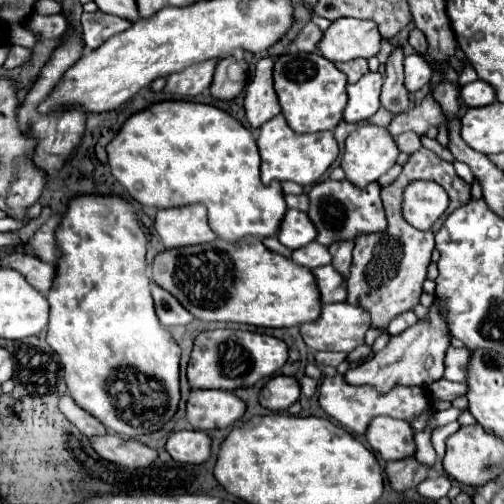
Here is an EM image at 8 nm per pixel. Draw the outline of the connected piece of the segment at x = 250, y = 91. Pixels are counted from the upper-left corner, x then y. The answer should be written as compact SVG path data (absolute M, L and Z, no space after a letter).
M262 57L256 65L256 75L246 89L244 109L254 129L280 113L280 103L272 87L272 67L274 57Z

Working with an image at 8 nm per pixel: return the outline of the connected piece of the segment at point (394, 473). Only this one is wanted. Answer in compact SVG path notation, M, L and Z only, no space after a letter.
M414 457L402 459L402 461L392 461L386 465L386 475L390 481L390 487L394 491L406 491L416 487L428 477L428 467L418 463Z

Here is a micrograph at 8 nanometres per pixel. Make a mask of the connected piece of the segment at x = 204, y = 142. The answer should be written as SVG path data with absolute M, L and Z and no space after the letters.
M192 101L154 103L128 117L116 137L108 143L106 151L112 175L126 187L132 199L156 209L204 203L212 231L226 241L238 241L248 235L276 235L286 213L280 181L272 181L270 185L260 181L260 155L252 131L214 105Z

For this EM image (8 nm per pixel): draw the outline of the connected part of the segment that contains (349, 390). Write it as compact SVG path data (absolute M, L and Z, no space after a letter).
M336 375L336 377L326 377L322 381L322 385L320 385L320 405L332 419L342 423L346 429L350 429L358 435L364 435L374 417L388 415L388 417L410 421L412 417L424 413L430 407L430 401L426 399L426 393L424 393L422 387L402 387L402 385L398 385L390 393L380 395L370 385L354 387L354 385L344 383L342 375Z

